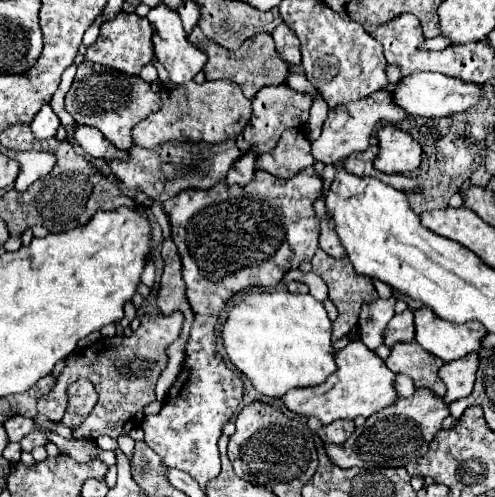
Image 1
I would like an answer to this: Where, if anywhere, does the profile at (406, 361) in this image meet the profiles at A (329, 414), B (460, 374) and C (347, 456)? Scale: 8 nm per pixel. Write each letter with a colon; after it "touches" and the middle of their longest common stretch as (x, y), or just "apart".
A: touches (389, 368)
B: touches (441, 380)
C: touches (430, 390)

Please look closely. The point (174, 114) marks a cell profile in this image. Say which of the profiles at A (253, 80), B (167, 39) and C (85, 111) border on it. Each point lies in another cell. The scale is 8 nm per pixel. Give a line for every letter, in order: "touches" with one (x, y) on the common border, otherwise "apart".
A: touches (233, 83)
B: touches (181, 83)
C: touches (146, 117)

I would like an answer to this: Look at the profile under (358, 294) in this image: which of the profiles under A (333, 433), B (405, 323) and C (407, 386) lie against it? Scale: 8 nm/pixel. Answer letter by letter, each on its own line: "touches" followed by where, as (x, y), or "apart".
A: apart
B: apart
C: apart

